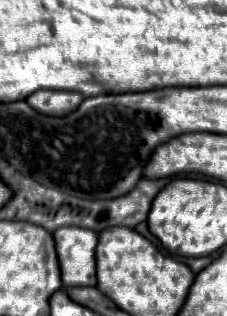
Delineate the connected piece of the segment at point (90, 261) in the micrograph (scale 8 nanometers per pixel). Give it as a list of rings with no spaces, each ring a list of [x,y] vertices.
[[[76,226],[54,232],[64,286],[96,286],[98,234]]]

